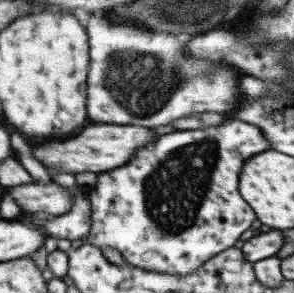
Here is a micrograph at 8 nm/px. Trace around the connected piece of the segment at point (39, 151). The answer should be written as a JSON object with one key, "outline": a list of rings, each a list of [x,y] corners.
{"outline":[[[92,124],[86,126],[78,136],[56,142],[44,142],[32,148],[32,156],[42,164],[42,166],[52,166],[62,172],[94,172],[101,173],[112,168],[118,168],[124,164],[136,146],[144,146],[148,140],[154,138],[154,132],[140,128],[140,126],[118,126],[118,124]]]}

